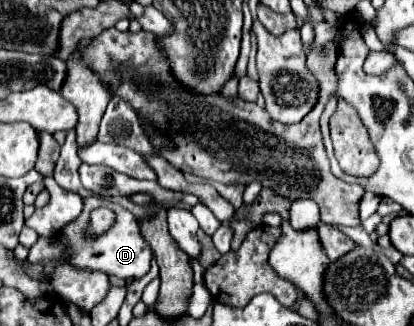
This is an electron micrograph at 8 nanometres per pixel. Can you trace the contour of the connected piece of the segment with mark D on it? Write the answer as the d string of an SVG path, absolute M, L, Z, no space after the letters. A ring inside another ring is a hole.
M94 196L84 198L84 212L72 224L68 224L62 230L60 236L70 246L70 260L74 262L74 266L82 266L82 268L88 268L88 270L102 270L104 274L114 274L114 276L124 278L124 280L126 278L142 278L150 270L152 250L150 250L148 242L142 238L134 214L130 210L118 206L118 204L102 202L102 200L94 198ZM100 206L108 206L116 214L116 220L98 238L96 236L86 236L86 228L90 224L90 212L100 208Z

